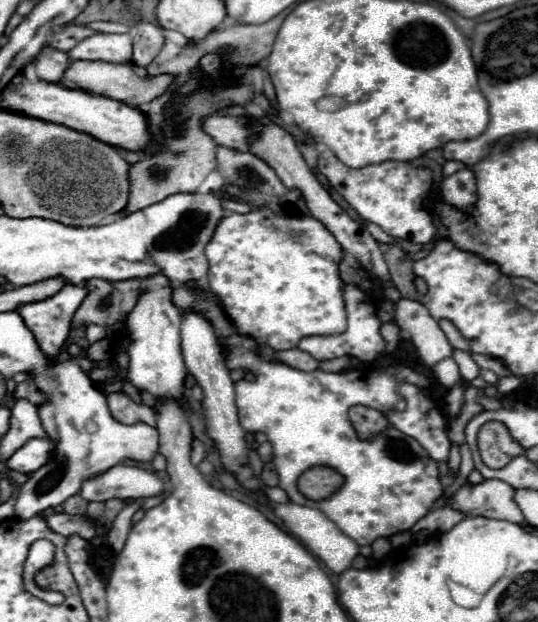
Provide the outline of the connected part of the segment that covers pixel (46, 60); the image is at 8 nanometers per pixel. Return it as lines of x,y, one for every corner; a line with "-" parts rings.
45,48
37,58
35,58
35,66
37,66
37,74
41,80
51,82
51,84
61,84
65,70
69,68
71,60
65,52
53,50
53,48

